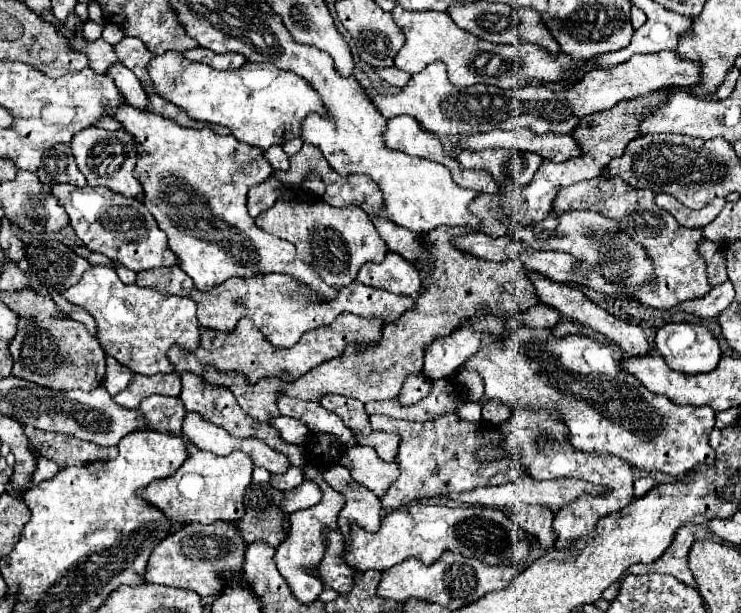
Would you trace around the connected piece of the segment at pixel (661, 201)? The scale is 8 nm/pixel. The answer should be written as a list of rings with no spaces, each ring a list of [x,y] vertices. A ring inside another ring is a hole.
[[[663,193],[655,197],[655,203],[657,203],[661,209],[669,211],[669,213],[677,219],[679,225],[689,227],[689,229],[701,229],[701,227],[709,225],[709,223],[719,215],[719,211],[721,211],[723,205],[725,205],[725,199],[713,199],[709,205],[705,205],[705,207],[699,209],[699,211],[687,209],[687,207],[681,205],[675,197],[663,195]]]

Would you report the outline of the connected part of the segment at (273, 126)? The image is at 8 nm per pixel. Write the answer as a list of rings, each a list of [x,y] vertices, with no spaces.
[[[167,51],[149,63],[155,93],[185,109],[191,119],[219,123],[231,129],[237,141],[269,149],[301,135],[301,121],[309,113],[325,115],[317,91],[299,75],[277,69],[271,63],[245,63],[235,71],[217,71],[203,63],[185,61],[177,51]]]

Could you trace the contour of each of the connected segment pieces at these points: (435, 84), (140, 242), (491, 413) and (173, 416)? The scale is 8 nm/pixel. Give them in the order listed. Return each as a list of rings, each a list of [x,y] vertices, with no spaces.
[[[661,51],[651,55],[633,55],[629,61],[619,63],[609,69],[589,71],[581,83],[571,89],[553,91],[545,85],[533,81],[531,87],[519,91],[505,91],[491,85],[473,85],[457,89],[445,71],[443,61],[427,65],[421,73],[411,75],[409,83],[397,95],[379,95],[367,91],[377,109],[387,117],[411,115],[427,131],[435,135],[465,135],[465,133],[485,133],[489,129],[529,129],[535,133],[571,133],[577,123],[591,113],[607,111],[619,101],[629,101],[643,97],[651,91],[671,89],[671,87],[697,87],[701,81],[701,67],[697,61],[683,61],[677,51]]]
[[[53,185],[51,189],[51,193],[59,199],[59,205],[67,211],[77,237],[89,251],[97,251],[107,255],[109,259],[117,259],[133,271],[179,265],[177,255],[167,245],[165,233],[157,227],[153,215],[141,201],[123,197],[107,187],[85,187],[85,199],[83,195],[73,197],[75,191],[77,189],[73,185]]]
[[[489,401],[489,405],[481,405],[483,421],[491,425],[505,423],[511,417],[511,409],[505,409],[505,405],[497,405],[497,401]]]
[[[151,395],[143,399],[137,411],[145,415],[147,423],[153,425],[155,431],[163,431],[163,433],[181,431],[181,423],[187,413],[179,397],[165,397],[165,395]]]

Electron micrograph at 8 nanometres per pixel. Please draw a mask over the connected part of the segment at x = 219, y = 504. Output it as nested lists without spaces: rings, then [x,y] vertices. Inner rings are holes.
[[[191,451],[185,463],[167,479],[153,481],[137,495],[149,505],[163,509],[165,517],[179,523],[215,523],[215,521],[239,521],[243,517],[243,493],[251,483],[253,461],[243,451],[233,451],[231,455],[219,457],[207,451]]]

